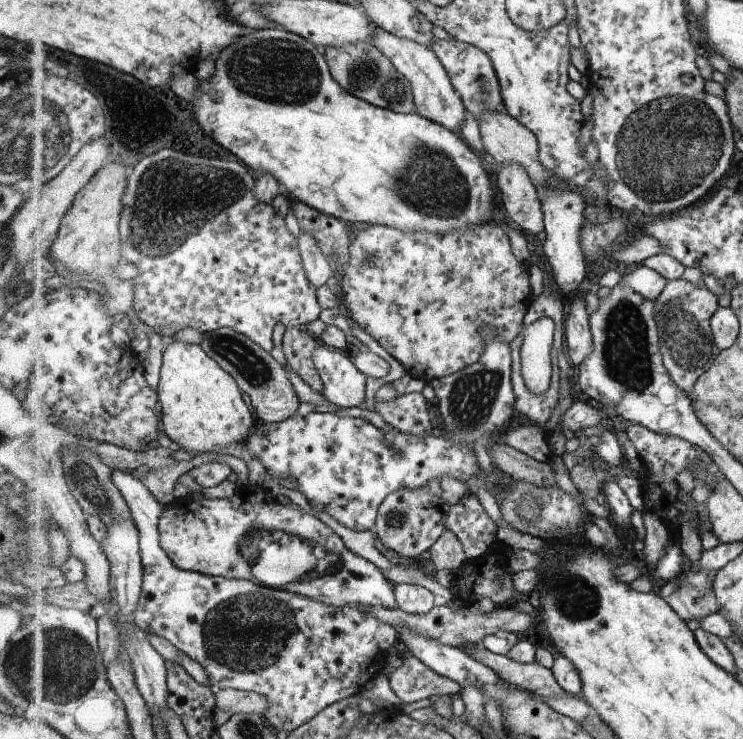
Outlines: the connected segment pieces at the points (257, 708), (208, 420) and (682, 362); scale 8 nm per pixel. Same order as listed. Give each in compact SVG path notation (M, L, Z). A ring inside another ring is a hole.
M219 688L215 696L216 710L223 710L231 715L255 713L264 717L264 712L269 706L267 698L253 691Z
M173 341L162 354L162 365L158 382L158 400L162 404L161 424L163 432L179 447L191 455L197 452L216 452L227 448L233 442L245 444L253 431L253 412L243 400L243 390L239 383L216 360L213 360L199 344Z
M681 277L669 281L661 296L655 298L653 304L655 304L655 322L657 322L657 332L659 332L659 352L663 353L665 366L672 379L690 396L699 377L711 368L721 351L716 343L716 336L710 321L711 317L720 310L719 298L707 286L692 284Z

